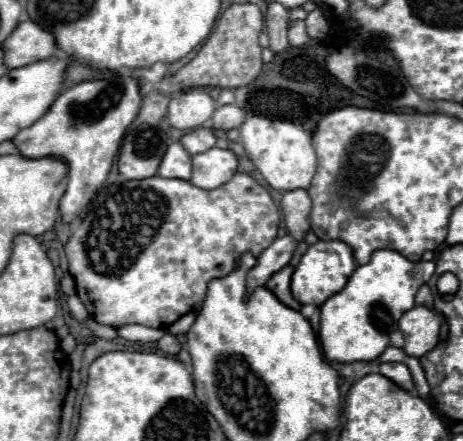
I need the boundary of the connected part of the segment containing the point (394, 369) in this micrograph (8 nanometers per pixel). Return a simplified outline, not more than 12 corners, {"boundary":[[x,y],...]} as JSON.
{"boundary":[[384,362],[378,366],[404,390],[412,390],[412,374],[406,364]]}

